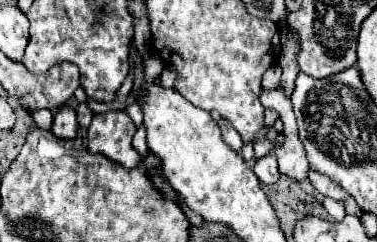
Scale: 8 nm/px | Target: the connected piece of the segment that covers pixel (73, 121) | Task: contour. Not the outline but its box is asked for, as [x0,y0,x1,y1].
[53,105,77,139]

